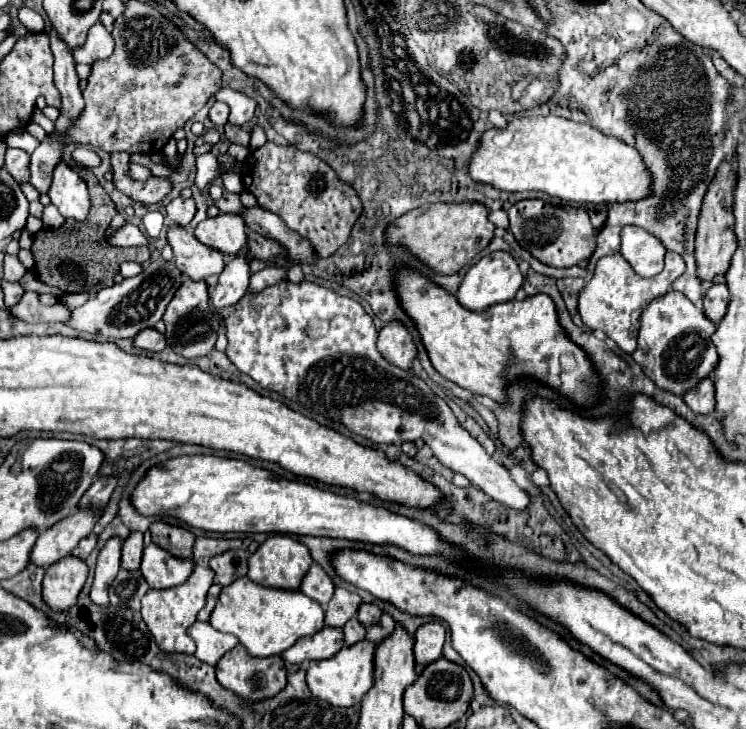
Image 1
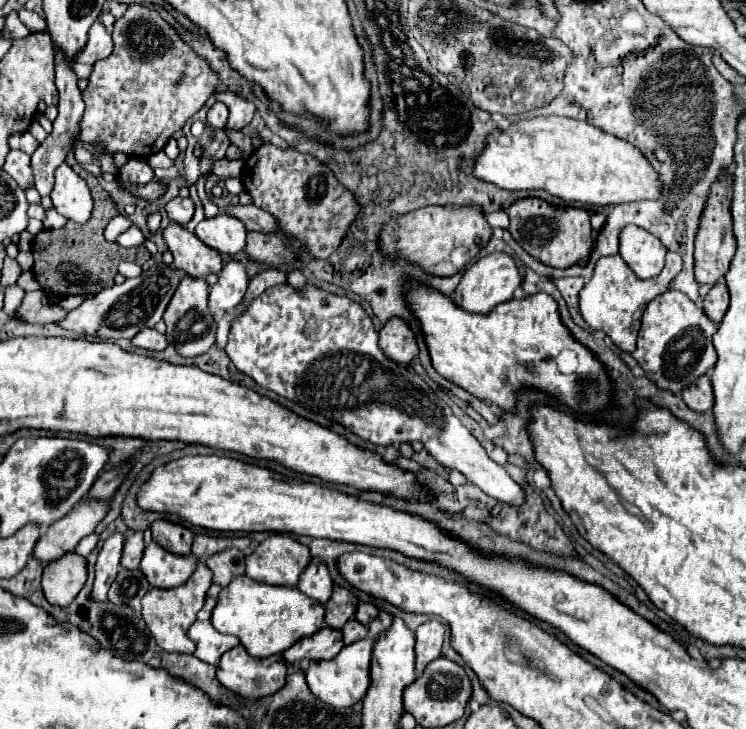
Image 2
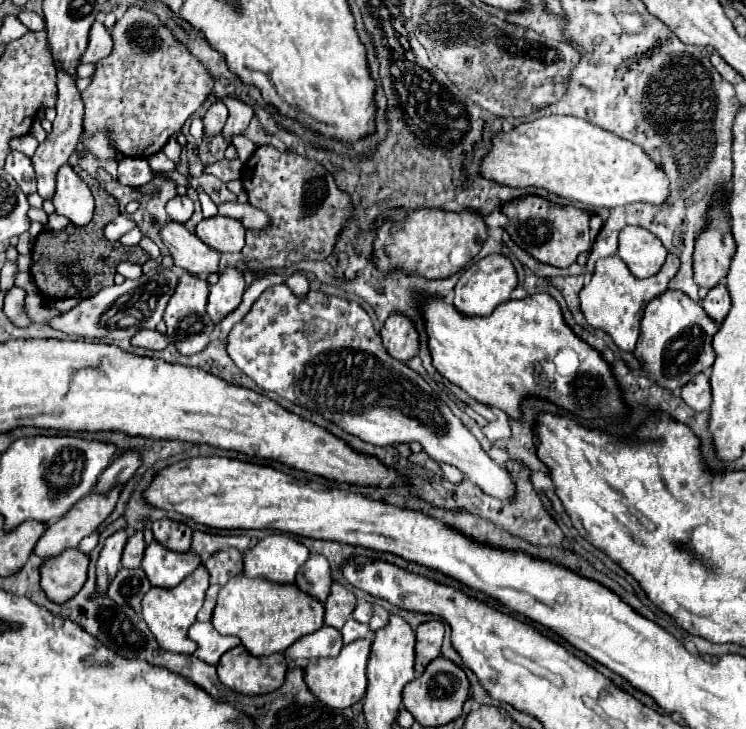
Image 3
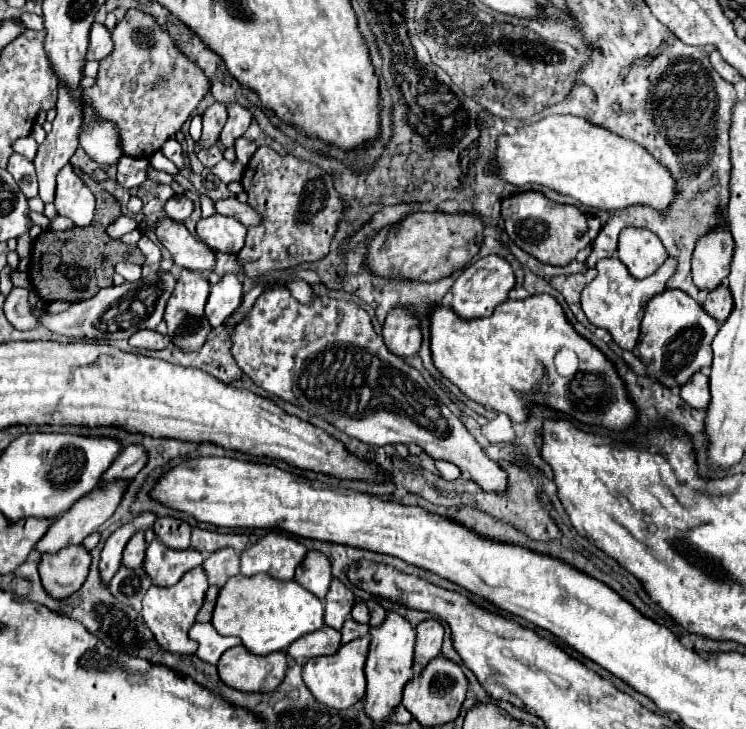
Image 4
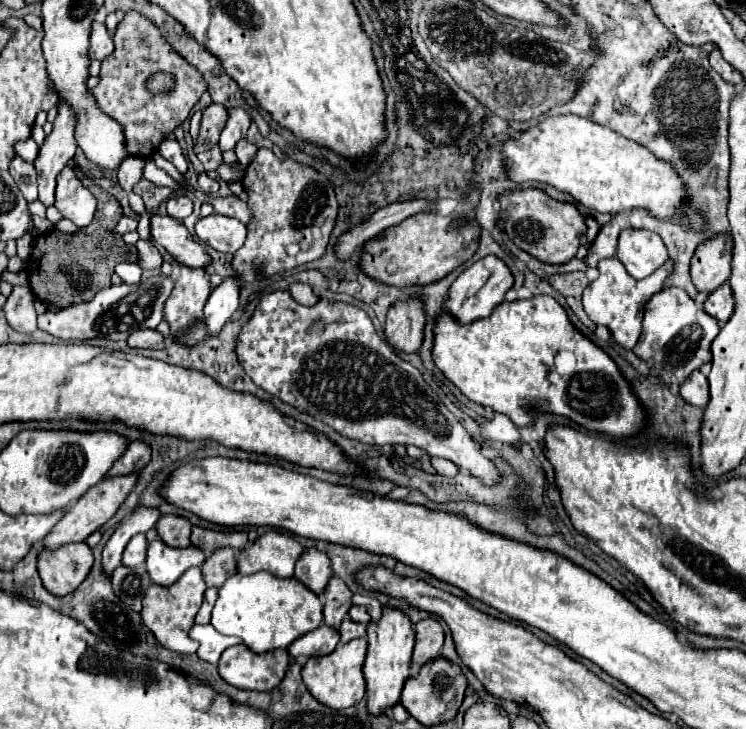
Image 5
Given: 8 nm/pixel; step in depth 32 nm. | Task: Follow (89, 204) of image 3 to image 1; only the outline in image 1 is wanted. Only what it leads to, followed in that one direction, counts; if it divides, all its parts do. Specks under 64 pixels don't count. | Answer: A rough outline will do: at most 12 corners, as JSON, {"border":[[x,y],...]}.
{"border":[[66,162],[48,196],[64,218],[86,220],[88,188]]}

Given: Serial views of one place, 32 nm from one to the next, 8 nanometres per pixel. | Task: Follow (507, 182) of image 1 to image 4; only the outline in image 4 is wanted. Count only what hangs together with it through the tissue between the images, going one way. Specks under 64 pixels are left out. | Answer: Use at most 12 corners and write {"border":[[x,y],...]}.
{"border":[[578,116],[500,134],[492,172],[590,208],[664,212],[670,172]]}

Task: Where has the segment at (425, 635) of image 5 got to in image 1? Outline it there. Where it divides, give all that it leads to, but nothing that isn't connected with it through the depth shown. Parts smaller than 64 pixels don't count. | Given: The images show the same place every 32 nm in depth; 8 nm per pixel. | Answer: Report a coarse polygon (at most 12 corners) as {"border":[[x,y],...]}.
{"border":[[442,622],[422,624],[414,634],[416,674],[442,656]]}

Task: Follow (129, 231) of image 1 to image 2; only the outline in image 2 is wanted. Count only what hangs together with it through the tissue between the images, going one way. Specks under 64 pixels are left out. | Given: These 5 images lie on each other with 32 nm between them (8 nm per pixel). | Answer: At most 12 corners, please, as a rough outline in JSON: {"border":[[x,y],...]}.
{"border":[[138,226],[116,238],[120,246],[142,246],[146,238]]}

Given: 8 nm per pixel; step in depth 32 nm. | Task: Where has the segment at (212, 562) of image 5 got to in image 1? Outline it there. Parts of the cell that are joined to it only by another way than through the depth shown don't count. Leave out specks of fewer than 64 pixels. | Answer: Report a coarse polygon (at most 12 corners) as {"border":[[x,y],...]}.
{"border":[[230,550],[210,558],[214,582],[232,584],[248,572],[248,552]]}

